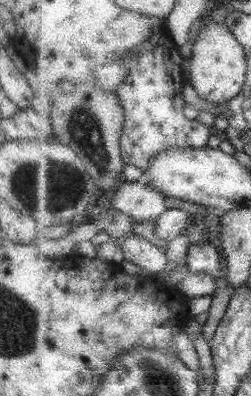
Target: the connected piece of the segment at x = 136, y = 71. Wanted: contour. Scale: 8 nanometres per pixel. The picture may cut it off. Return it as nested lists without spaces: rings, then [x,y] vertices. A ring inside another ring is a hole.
[[[157,18],[153,36],[129,51],[123,60],[118,60],[119,64],[124,63],[127,74],[125,80],[113,89],[125,111],[121,155],[126,165],[136,166],[144,175],[150,171],[153,157],[163,151],[179,147],[204,148],[212,136],[209,126],[187,119],[183,113],[183,89],[187,80],[184,78],[177,45],[165,25],[165,22],[159,23]]]

